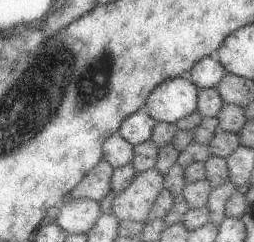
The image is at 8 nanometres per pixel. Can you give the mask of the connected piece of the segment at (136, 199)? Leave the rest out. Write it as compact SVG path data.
M154 168L140 172L111 203L111 214L117 220L145 222L153 201L161 193L163 177Z

